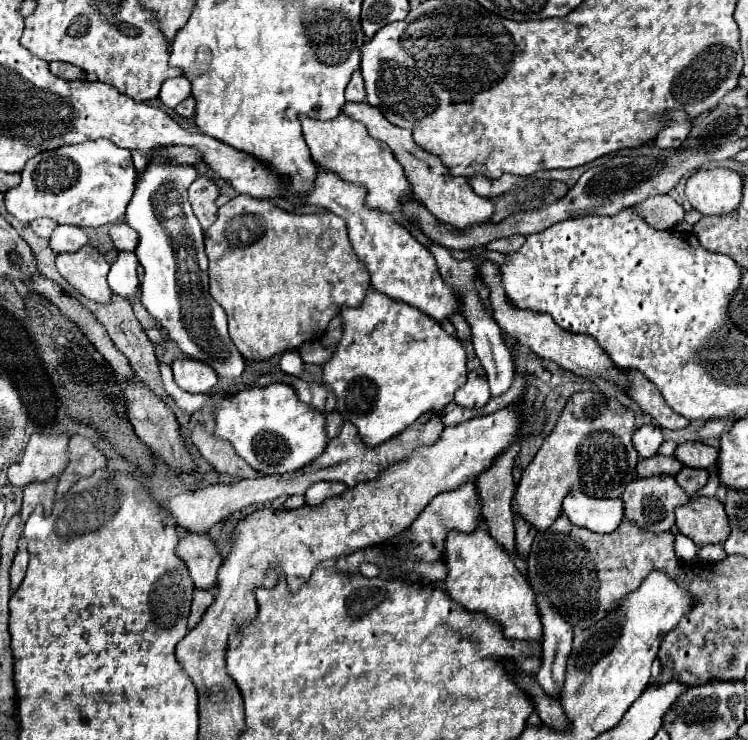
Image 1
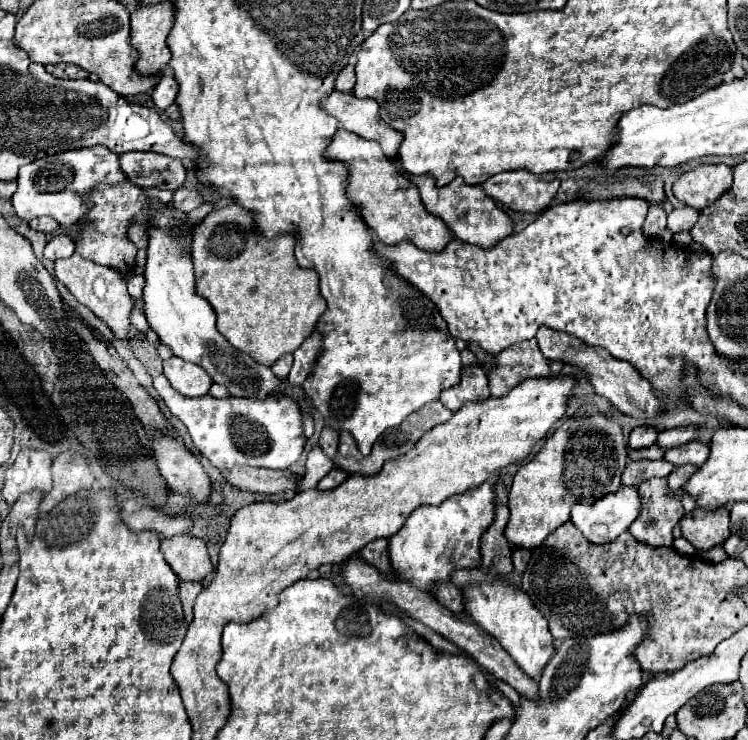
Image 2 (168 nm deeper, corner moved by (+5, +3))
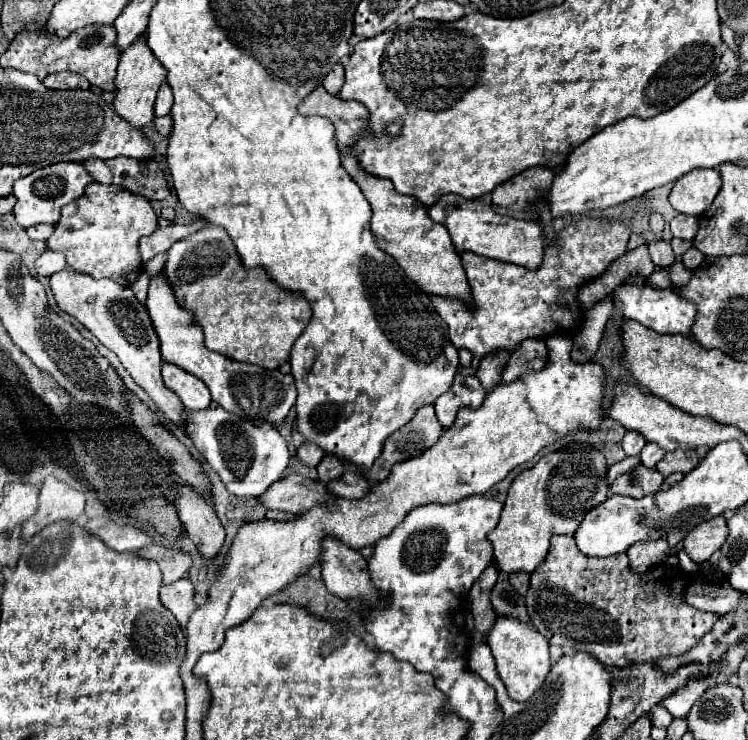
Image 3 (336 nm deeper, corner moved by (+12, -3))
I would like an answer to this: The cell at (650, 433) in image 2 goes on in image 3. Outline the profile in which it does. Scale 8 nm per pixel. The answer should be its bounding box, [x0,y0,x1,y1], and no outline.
[622,432,646,456]

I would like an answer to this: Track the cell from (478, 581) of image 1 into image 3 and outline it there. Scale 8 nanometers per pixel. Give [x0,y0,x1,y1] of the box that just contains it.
[486,618,552,702]

